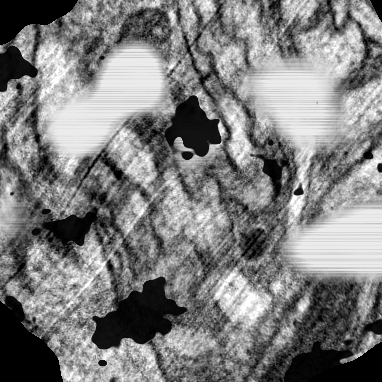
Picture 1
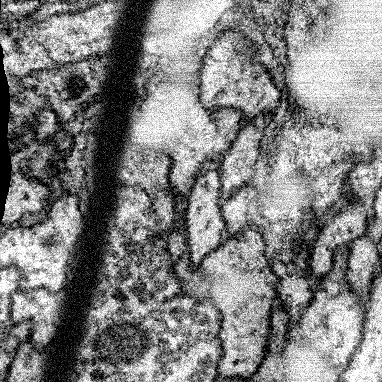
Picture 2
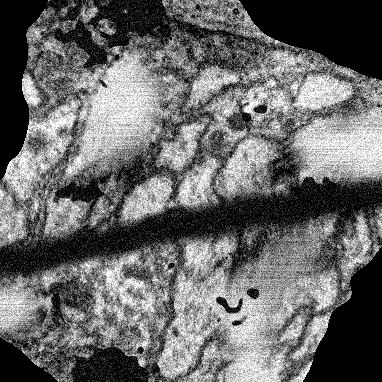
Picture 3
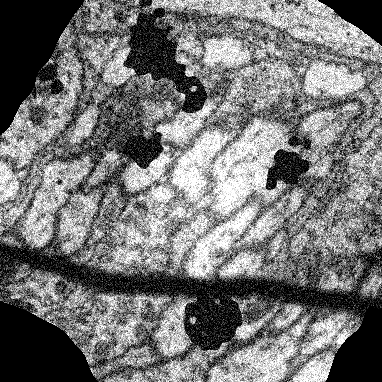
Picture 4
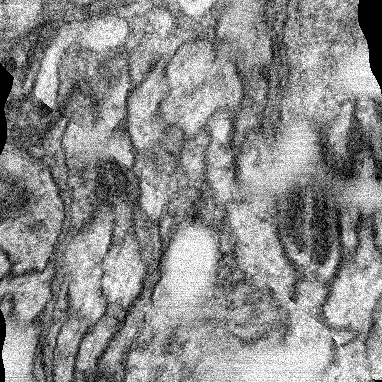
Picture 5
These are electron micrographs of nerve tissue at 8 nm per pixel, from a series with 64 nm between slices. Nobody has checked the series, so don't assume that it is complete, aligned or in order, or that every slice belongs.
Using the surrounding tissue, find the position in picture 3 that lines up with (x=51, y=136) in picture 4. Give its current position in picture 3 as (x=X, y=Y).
(x=52, y=157)

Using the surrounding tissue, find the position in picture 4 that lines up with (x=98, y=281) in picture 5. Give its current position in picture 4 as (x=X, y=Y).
(x=58, y=209)

